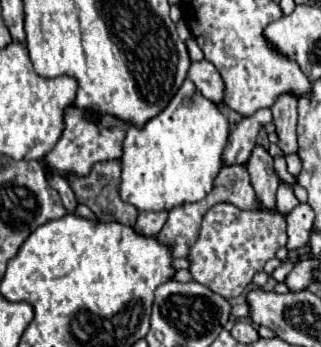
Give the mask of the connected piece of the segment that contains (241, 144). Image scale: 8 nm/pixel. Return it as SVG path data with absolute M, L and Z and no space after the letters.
M263 108L259 112L255 112L253 116L249 118L243 118L237 128L231 132L229 136L229 144L227 148L223 150L223 166L233 166L233 164L247 164L249 162L249 156L255 148L255 138L257 138L257 132L269 124L273 118L271 118L271 110L269 108Z

